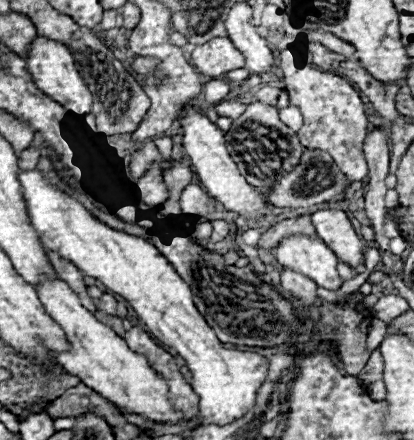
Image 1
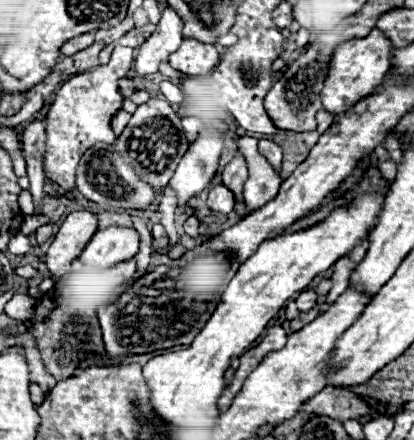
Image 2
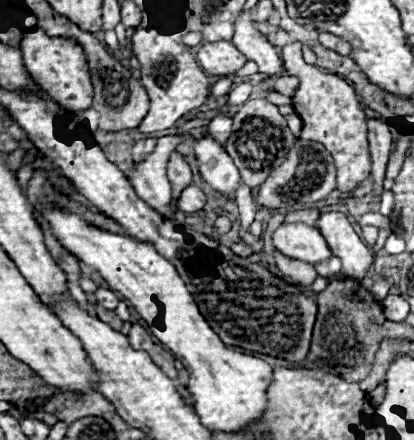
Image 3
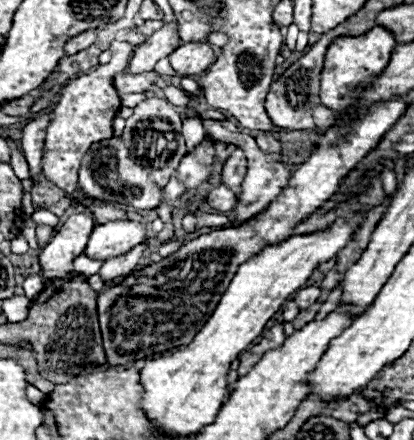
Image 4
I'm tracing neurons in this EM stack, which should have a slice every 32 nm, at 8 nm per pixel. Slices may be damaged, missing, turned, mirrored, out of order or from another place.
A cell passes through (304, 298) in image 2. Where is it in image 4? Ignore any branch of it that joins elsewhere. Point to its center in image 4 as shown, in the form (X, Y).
(305, 297)

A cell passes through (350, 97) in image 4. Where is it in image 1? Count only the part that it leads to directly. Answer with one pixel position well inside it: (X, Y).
(54, 72)

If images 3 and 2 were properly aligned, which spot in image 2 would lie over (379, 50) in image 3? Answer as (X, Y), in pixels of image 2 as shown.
(34, 50)

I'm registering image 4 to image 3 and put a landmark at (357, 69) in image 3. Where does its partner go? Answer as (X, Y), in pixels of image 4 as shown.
(56, 69)

